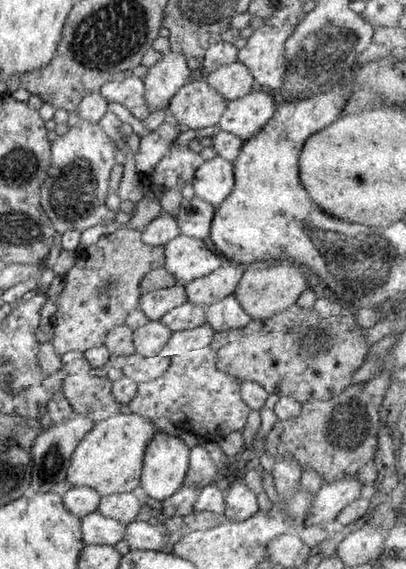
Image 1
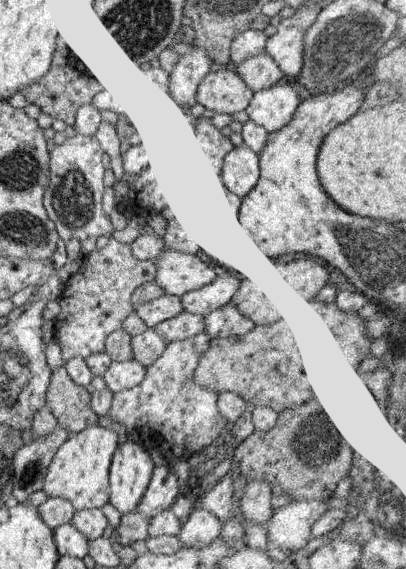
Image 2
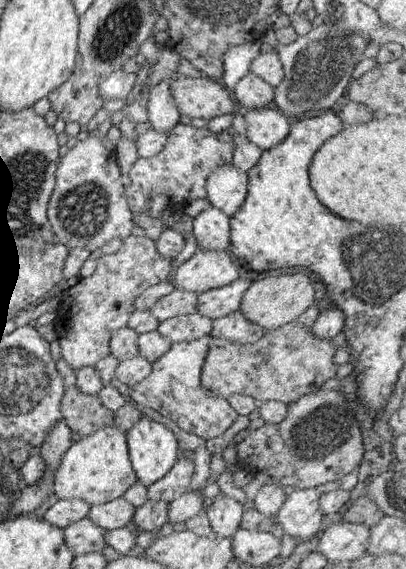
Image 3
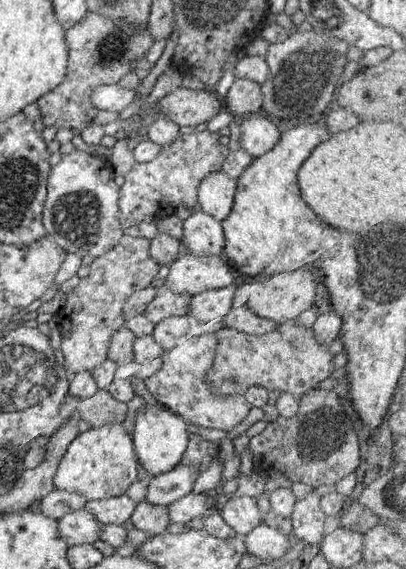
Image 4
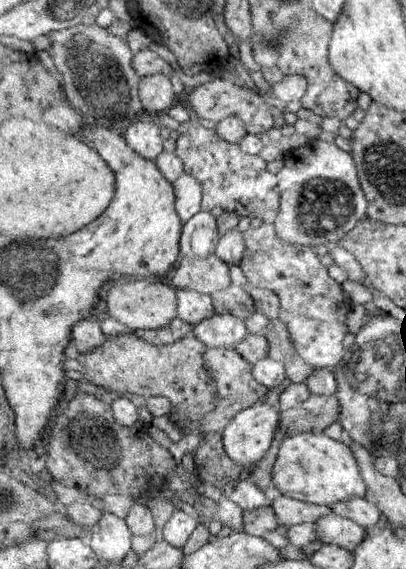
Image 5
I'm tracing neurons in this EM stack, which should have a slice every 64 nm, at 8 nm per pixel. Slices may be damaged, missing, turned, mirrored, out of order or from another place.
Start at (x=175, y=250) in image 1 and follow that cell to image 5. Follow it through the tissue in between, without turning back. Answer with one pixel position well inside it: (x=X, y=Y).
(x=208, y=275)

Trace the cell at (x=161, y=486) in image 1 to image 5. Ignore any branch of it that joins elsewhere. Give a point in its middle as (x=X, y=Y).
(x=246, y=437)

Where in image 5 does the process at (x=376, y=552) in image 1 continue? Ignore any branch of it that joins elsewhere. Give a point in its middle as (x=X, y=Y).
(x=70, y=559)

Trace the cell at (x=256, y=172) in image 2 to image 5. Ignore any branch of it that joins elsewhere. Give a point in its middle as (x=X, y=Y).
(x=187, y=194)

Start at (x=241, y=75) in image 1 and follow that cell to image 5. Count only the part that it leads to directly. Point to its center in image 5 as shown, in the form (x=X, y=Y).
(x=156, y=94)

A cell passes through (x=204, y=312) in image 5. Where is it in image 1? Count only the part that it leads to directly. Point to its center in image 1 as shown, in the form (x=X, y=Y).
(x=213, y=288)

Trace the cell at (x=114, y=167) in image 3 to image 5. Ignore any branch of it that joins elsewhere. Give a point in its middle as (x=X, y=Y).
(x=321, y=197)

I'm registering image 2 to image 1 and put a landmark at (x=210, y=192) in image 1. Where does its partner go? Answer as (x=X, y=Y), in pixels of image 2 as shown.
(x=237, y=180)

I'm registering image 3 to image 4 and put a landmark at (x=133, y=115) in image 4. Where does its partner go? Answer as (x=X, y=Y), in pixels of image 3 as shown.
(x=134, y=102)

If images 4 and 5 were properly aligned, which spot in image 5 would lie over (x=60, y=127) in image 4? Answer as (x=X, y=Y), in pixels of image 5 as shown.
(x=336, y=113)

